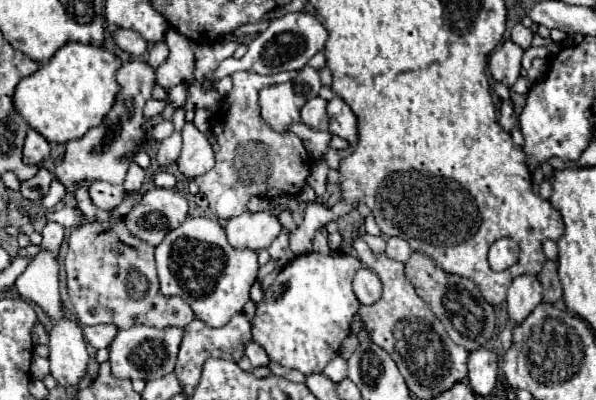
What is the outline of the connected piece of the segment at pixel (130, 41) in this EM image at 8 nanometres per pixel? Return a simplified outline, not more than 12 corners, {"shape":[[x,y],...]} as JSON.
{"shape":[[116,29],[114,45],[142,55],[148,43],[132,29]]}

